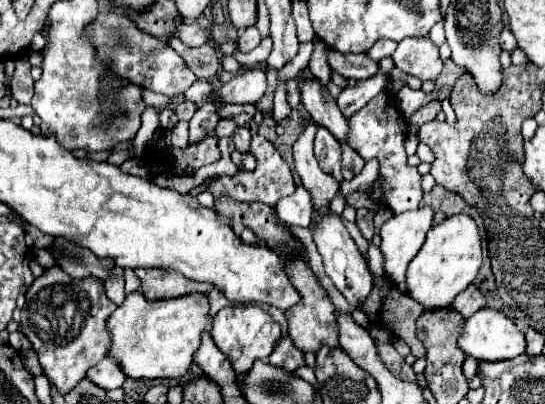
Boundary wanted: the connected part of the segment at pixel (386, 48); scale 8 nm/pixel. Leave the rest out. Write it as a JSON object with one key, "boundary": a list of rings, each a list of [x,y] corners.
{"boundary":[[[380,39],[380,41],[374,43],[374,47],[368,51],[368,55],[370,55],[374,61],[378,61],[380,57],[388,57],[388,55],[392,55],[394,49],[396,49],[396,45],[398,45],[398,43],[394,43],[394,41]]]}

